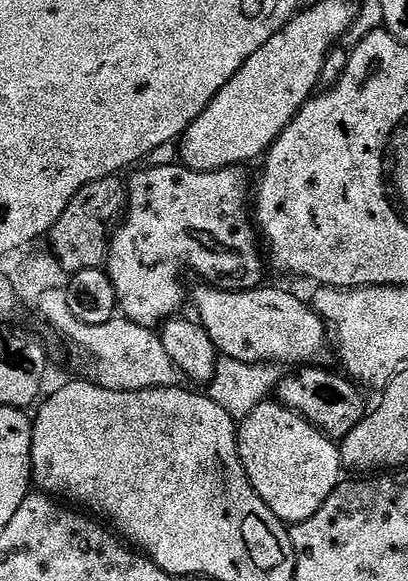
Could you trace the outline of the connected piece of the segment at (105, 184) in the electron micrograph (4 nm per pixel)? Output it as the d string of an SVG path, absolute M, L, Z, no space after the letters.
M120 176L105 177L95 183L87 183L71 203L67 203L67 211L59 215L59 219L47 234L48 248L54 259L69 275L79 271L105 269L109 260L109 242L111 234L124 218L125 207L129 203L127 185Z

